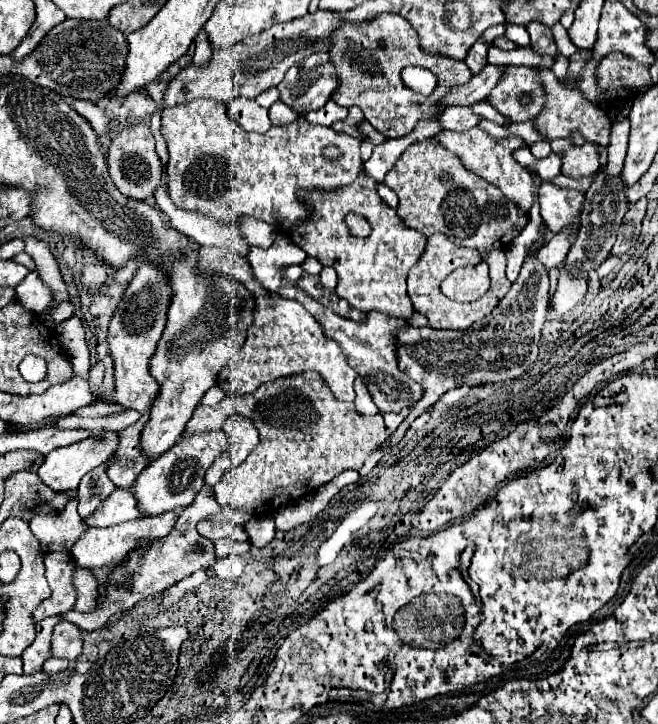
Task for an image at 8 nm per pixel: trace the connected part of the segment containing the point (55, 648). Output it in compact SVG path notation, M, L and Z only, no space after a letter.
M58 622L52 634L52 656L76 660L82 652L82 630L72 622Z

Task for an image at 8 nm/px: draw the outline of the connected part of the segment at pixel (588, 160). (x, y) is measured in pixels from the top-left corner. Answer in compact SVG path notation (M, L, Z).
M552 140L552 152L560 154L564 158L562 174L570 178L584 178L592 176L600 168L600 156L598 156L598 144L584 144L584 146L572 146L568 140Z

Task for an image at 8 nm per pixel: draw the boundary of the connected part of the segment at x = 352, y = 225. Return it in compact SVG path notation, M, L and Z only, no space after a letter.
M348 214L344 220L346 220L346 226L348 226L348 230L350 230L352 236L356 236L356 238L366 238L366 236L370 236L372 228L370 228L370 224L366 222L366 218L362 218L362 216L358 216L358 214Z

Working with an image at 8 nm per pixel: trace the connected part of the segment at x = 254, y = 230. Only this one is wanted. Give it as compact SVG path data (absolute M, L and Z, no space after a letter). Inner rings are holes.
M244 218L242 222L242 234L244 238L258 248L270 248L274 238L276 238L276 228L272 228L270 224L262 222L262 220L254 220L254 218Z

